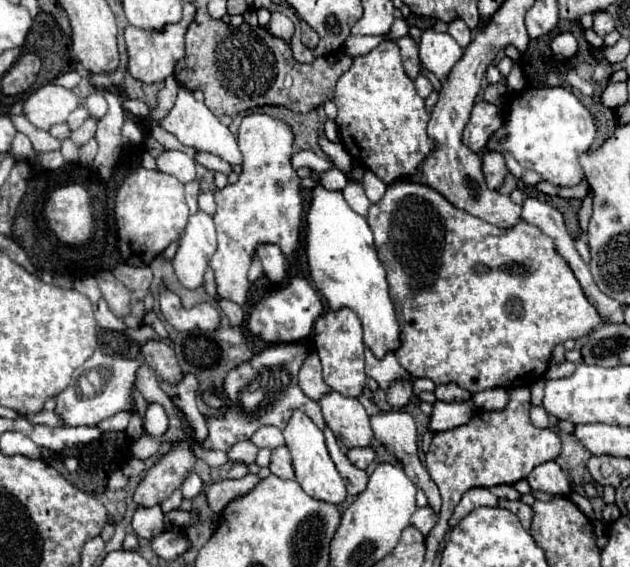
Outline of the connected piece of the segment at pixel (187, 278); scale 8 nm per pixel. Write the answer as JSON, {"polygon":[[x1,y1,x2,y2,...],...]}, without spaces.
{"polygon":[[197,212,189,218,189,224,179,238,179,250,173,258,173,268,179,282,185,288,203,286,203,276,209,268,209,258,217,248,213,218,205,212]]}

